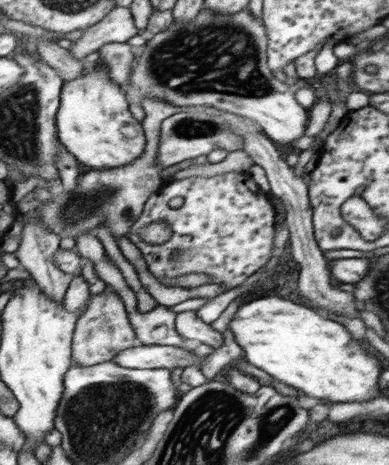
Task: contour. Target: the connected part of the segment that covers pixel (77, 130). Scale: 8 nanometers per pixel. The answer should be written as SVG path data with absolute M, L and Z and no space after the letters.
M100 61L87 64L86 75L64 86L62 105L58 114L59 136L66 148L78 159L82 169L113 168L135 162L145 151L143 128L131 118L126 93L121 86L113 84L110 71Z

